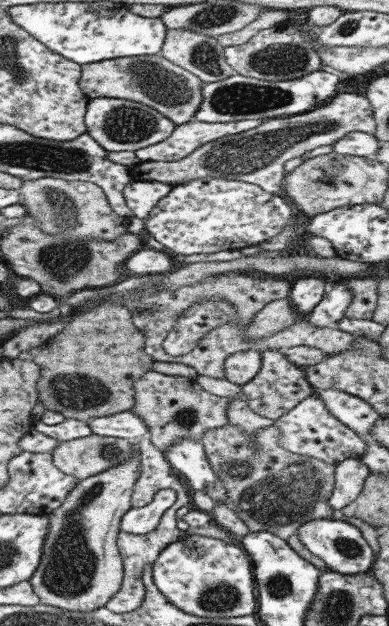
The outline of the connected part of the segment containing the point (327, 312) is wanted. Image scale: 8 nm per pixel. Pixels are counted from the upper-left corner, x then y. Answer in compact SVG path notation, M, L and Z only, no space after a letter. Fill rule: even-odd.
M335 282L329 287L323 300L307 314L308 321L313 326L334 326L345 314L345 309L353 300L353 293L343 285L343 282Z

